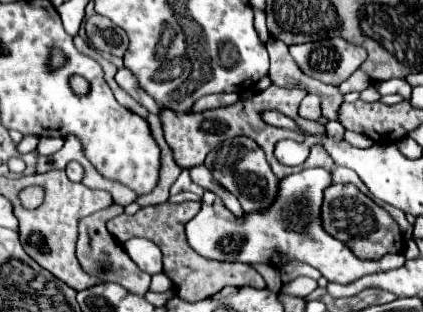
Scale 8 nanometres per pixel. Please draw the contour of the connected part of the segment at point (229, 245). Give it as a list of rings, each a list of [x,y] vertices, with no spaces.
[[[323,167],[303,169],[279,181],[275,201],[255,213],[235,217],[225,205],[203,205],[201,211],[185,225],[187,241],[199,255],[215,261],[239,261],[239,263],[267,263],[285,265],[287,261],[301,261],[315,267],[327,281],[351,283],[363,275],[383,273],[397,269],[405,263],[405,255],[383,255],[375,261],[363,261],[339,239],[331,237],[323,229],[321,205],[323,191],[333,183],[331,171]]]

